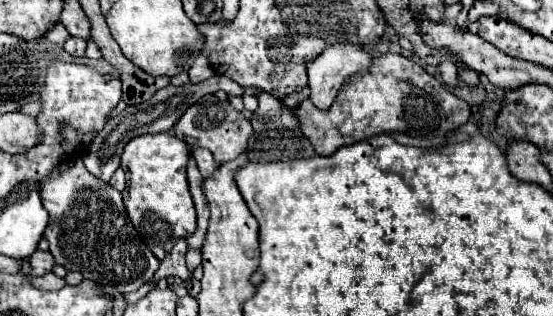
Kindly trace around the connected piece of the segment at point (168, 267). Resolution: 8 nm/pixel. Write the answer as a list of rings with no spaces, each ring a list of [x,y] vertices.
[[[177,240],[173,252],[161,262],[159,270],[155,272],[157,278],[167,278],[167,276],[177,276],[181,280],[191,280],[191,272],[187,270],[185,264],[185,252],[187,252],[187,242],[185,240]]]

